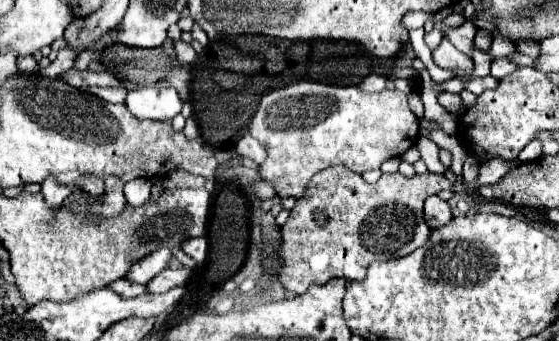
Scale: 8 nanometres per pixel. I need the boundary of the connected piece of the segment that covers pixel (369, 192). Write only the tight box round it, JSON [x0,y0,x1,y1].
[279,166,451,294]

